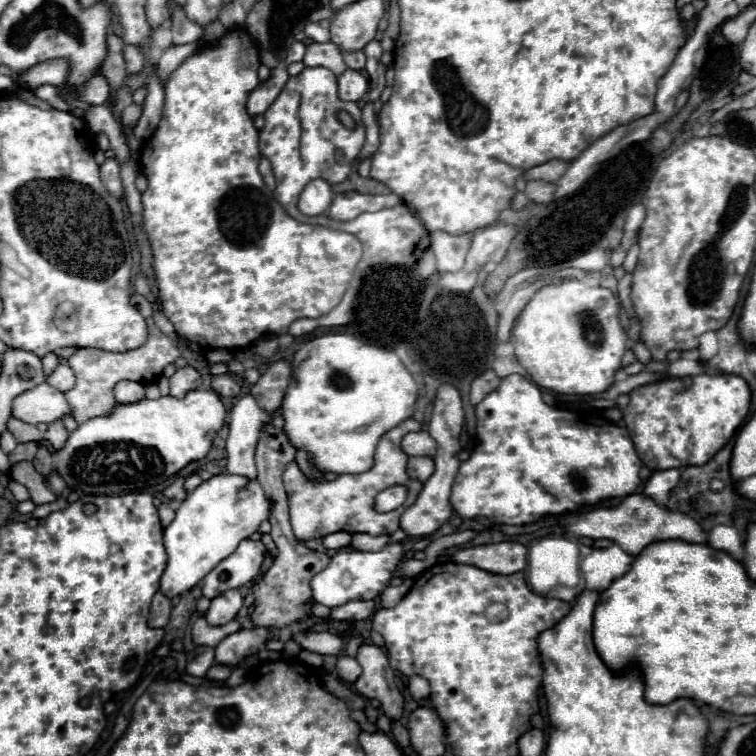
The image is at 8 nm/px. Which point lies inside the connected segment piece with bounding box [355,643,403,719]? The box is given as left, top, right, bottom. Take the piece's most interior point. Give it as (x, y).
(377, 681)

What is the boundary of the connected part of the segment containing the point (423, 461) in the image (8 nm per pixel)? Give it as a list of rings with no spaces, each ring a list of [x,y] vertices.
[[[409,457],[409,463],[407,463],[407,473],[409,477],[425,483],[431,473],[433,473],[433,459],[431,457]]]

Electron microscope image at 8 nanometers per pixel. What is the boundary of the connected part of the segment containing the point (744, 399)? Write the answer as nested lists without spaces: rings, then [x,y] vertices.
[[[725,373],[665,379],[637,387],[629,397],[631,401],[623,409],[623,421],[639,459],[653,471],[707,463],[729,443],[735,429],[747,417],[751,403],[747,383],[739,375]]]

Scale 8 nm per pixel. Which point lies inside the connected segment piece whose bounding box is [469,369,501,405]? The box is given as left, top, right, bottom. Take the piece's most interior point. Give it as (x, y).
(486, 382)

